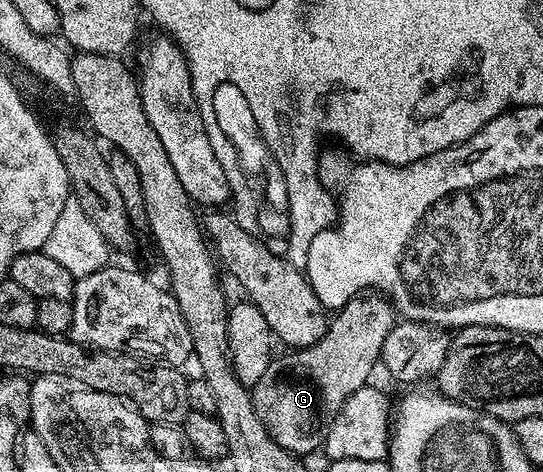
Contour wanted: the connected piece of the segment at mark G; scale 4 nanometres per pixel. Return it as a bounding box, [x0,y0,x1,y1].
[251,294,395,454]

